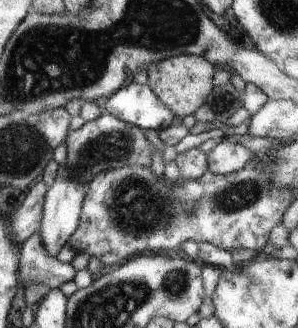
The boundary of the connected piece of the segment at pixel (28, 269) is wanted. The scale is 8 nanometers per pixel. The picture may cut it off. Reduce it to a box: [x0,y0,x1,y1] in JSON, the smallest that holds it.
[21,230,75,289]

